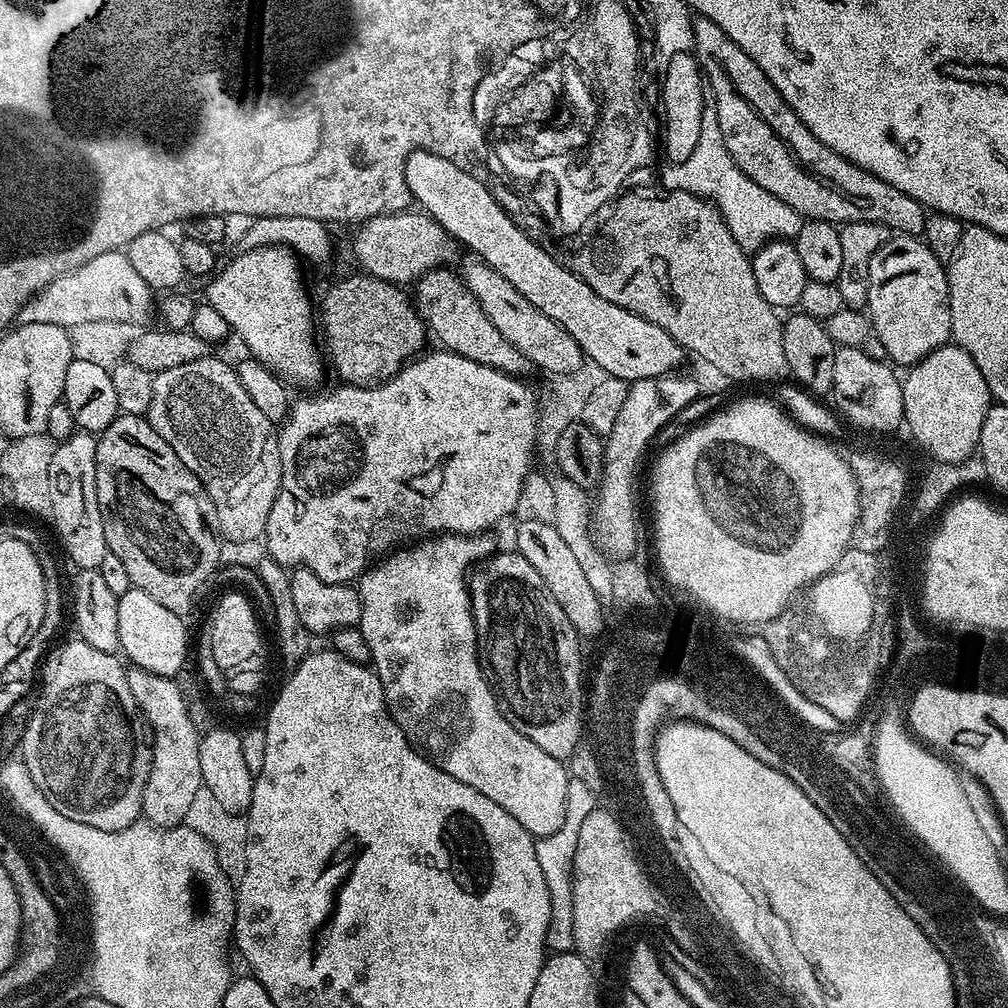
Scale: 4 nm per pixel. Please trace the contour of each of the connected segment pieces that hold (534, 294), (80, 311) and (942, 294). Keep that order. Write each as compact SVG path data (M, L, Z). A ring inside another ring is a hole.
M420 148L408 156L404 167L404 181L412 192L413 201L433 220L438 221L448 233L451 234L457 245L466 247L479 259L488 264L495 272L502 274L522 298L534 302L546 318L554 318L558 326L562 326L578 342L578 346L584 352L589 361L593 360L600 368L605 368L609 377L631 382L645 380L655 376L665 376L673 373L678 364L686 359L686 353L674 337L664 328L660 328L654 322L634 314L630 310L622 310L622 306L614 306L614 302L606 302L586 282L582 282L580 276L572 273L571 267L559 264L546 249L540 244L535 244L518 225L512 221L513 217L498 203L493 189L488 189L478 177L472 176L471 171L459 168L454 162L450 162L445 156L439 156L433 152Z
M117 250L98 254L98 258L90 258L82 266L47 284L21 308L18 320L21 324L46 322L66 329L72 329L78 323L99 320L140 326L147 318L148 311L151 308L153 311L152 296L153 289L149 288L146 282L142 282L138 274L134 274L134 266L130 266L127 255Z
M900 234L897 238L889 238L882 247L879 248L875 254L872 255L872 261L870 262L870 274L868 275L868 306L866 309L867 315L871 321L871 331L878 337L879 343L883 344L885 353L890 357L897 365L904 364L903 366L911 366L916 361L928 356L936 348L940 348L943 344L949 343L952 340L952 315L950 314L950 306L948 305L948 274L945 265L942 260L935 256L935 254L928 248L923 239L917 238L912 234Z

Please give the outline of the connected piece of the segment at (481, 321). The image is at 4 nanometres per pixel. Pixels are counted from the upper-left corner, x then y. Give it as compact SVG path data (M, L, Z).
M451 267L431 268L425 276L415 281L414 307L420 313L427 331L441 340L443 347L450 352L458 353L462 358L470 358L479 364L497 368L510 376L523 377L524 371L530 368L528 360L494 327L494 322L486 318L478 298L464 284L459 275L452 273Z

